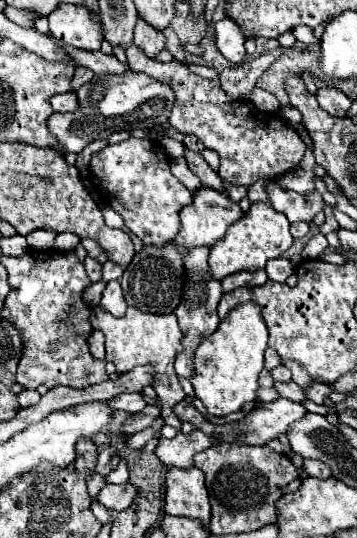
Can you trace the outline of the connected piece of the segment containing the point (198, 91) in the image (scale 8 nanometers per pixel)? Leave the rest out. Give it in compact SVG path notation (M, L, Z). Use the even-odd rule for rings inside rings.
M136 43L126 47L128 65L134 71L142 71L164 85L170 85L174 91L174 107L168 123L180 133L196 135L206 149L212 149L220 155L218 175L234 185L254 185L260 179L278 179L286 171L294 169L304 157L306 143L300 139L298 131L284 123L276 113L262 113L250 101L234 101L226 97L218 81L202 79L194 75L184 63L170 61L160 63L142 53ZM166 65L170 65L166 69Z

